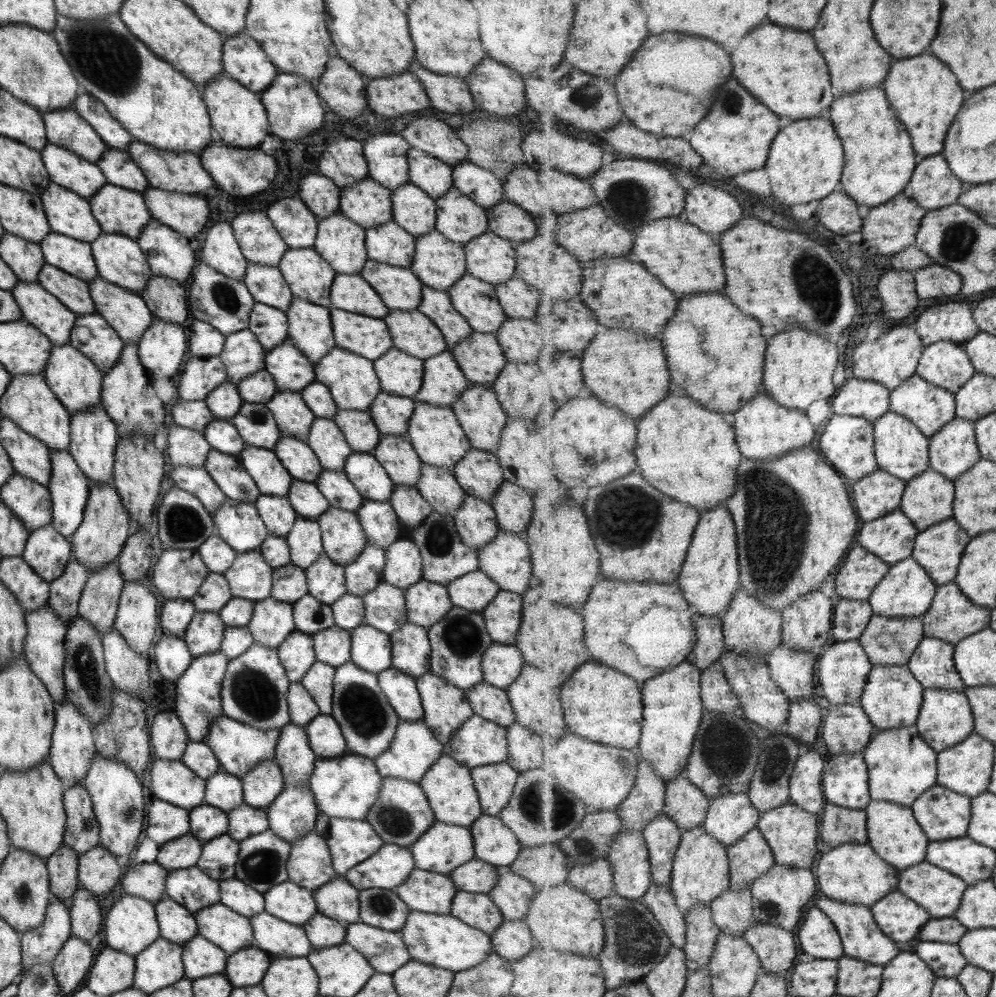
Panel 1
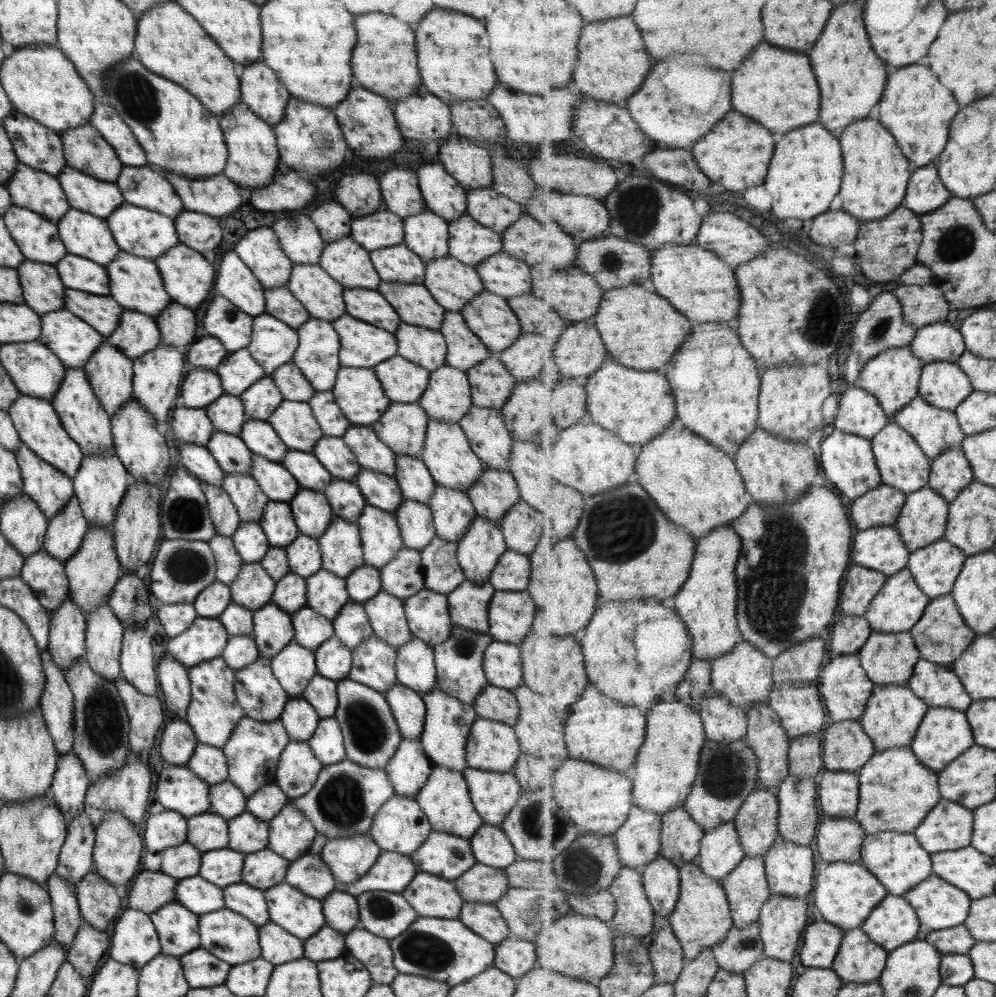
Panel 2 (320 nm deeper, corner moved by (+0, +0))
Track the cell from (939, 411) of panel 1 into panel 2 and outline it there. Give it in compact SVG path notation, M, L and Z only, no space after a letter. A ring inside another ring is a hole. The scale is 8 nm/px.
M921 395L904 406L893 422L908 431L931 459L954 446L962 446L966 438L956 411L933 406Z

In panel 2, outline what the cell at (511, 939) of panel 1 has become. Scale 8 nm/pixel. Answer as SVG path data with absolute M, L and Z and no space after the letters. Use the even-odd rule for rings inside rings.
M509 934L494 945L493 967L509 975L514 981L521 978L536 967L534 943Z

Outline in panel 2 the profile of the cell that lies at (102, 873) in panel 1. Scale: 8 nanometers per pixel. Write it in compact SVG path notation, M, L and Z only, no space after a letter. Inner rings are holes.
M93 866L75 885L74 893L82 921L99 932L111 928L119 916L121 900L113 886L101 878Z

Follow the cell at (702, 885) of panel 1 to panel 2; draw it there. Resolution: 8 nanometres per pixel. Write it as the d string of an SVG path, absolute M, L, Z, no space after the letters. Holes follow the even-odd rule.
M692 861L681 865L680 875L680 900L669 921L684 948L686 960L693 960L702 950L713 949L716 944L726 939L727 933L734 927L732 907L722 883L711 878L699 863Z

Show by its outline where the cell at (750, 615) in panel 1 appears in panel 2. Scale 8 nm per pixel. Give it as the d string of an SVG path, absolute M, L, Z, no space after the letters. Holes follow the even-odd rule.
M743 639L729 654L712 663L712 688L715 694L724 695L743 710L749 711L760 702L768 702L774 688L774 659Z

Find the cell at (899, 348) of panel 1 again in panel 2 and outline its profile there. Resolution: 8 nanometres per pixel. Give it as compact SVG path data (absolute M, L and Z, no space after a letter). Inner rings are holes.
M910 346L890 348L865 364L861 375L854 382L854 386L861 387L863 390L876 395L877 400L888 414L889 420L893 420L894 416L904 406L907 406L920 395L920 380L924 364L917 358L917 355L913 354Z

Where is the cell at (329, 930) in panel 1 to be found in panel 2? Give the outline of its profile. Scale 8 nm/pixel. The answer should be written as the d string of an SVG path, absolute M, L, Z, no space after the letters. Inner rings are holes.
M327 925L321 927L302 943L304 948L302 957L314 963L333 960L345 953L344 935Z

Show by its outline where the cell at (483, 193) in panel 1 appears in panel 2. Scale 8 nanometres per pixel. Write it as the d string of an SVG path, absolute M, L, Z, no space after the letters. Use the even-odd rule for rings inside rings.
M490 187L466 191L466 214L498 235L523 213L520 204L497 194Z

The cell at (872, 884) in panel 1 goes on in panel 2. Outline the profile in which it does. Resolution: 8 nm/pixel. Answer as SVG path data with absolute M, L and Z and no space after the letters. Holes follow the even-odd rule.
M831 862L817 875L814 906L822 914L823 920L847 931L863 926L888 894L888 887L867 866L859 862Z

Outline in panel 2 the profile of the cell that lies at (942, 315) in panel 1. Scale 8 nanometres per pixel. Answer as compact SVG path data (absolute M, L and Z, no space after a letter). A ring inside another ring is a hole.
M943 322L917 328L916 338L910 345L913 354L917 355L917 358L925 364L938 361L957 363L961 359L961 355L967 351L967 347L959 326L953 325Z

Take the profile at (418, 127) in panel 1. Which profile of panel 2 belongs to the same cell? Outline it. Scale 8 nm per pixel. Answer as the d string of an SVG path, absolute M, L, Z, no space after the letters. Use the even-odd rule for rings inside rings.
M447 142L438 149L445 172L467 190L490 187L492 183L492 166L487 150L466 142Z

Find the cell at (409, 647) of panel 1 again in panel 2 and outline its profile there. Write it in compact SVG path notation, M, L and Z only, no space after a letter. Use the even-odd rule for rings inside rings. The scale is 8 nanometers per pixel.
M412 637L396 648L394 662L396 682L418 694L436 688L436 670L432 647Z

